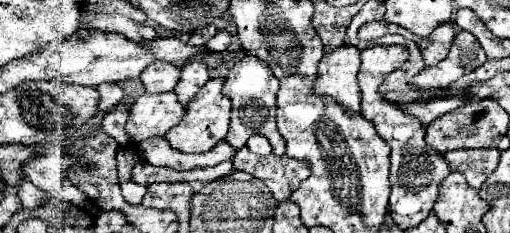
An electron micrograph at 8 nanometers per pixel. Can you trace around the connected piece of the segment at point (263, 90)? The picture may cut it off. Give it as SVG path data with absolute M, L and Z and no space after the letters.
M247 55L247 57L243 57L241 61L237 61L229 69L229 77L225 79L225 85L223 85L223 95L231 99L233 111L231 111L231 123L229 123L229 133L227 133L225 141L233 149L245 147L245 143L247 143L247 139L251 135L261 133L261 135L265 135L271 141L275 157L281 157L285 153L285 141L279 135L277 125L275 125L275 111L277 111L275 95L277 95L277 89L279 89L277 77L257 57Z

